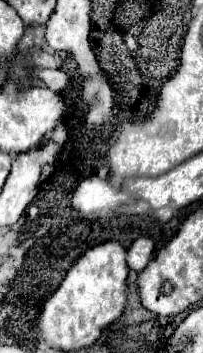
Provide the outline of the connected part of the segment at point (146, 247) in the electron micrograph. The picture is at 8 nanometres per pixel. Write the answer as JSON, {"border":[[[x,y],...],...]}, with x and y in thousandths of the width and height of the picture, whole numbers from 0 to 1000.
{"border":[[[680,674],[631,708],[631,731],[621,731],[631,759],[650,759],[670,771],[700,771],[749,731],[749,708],[759,708],[759,691],[749,691],[739,674]]]}

